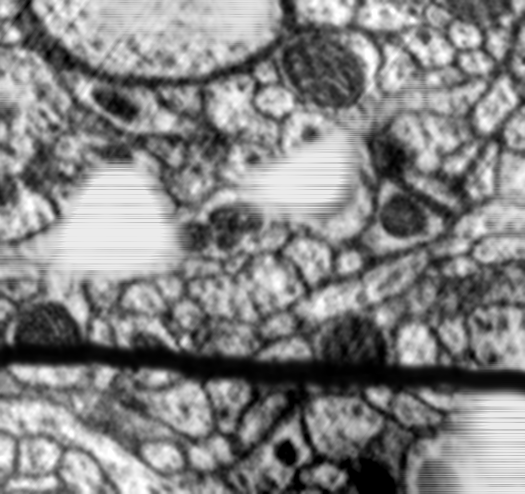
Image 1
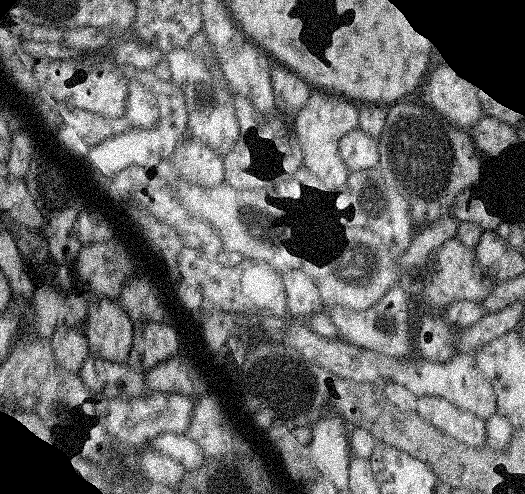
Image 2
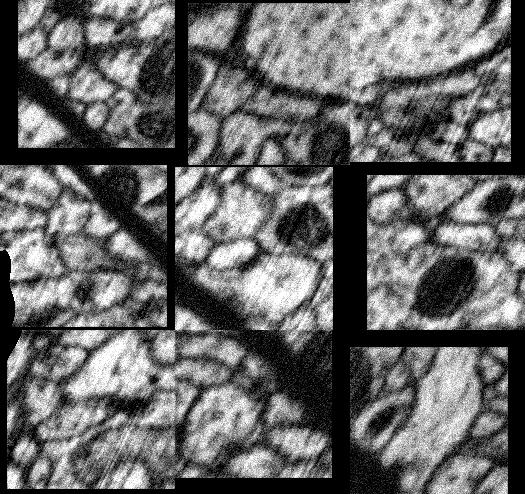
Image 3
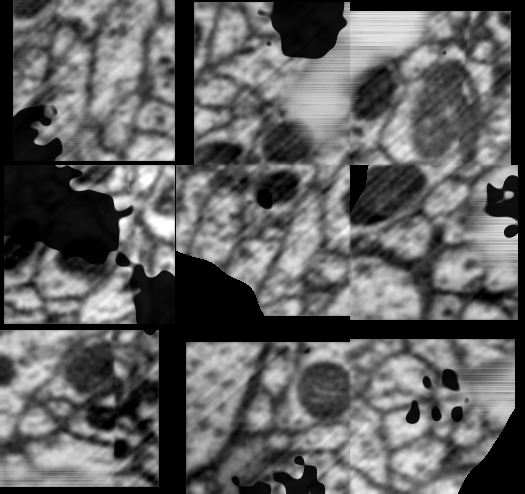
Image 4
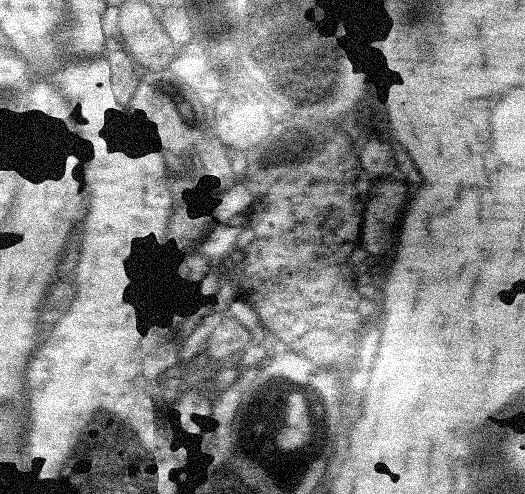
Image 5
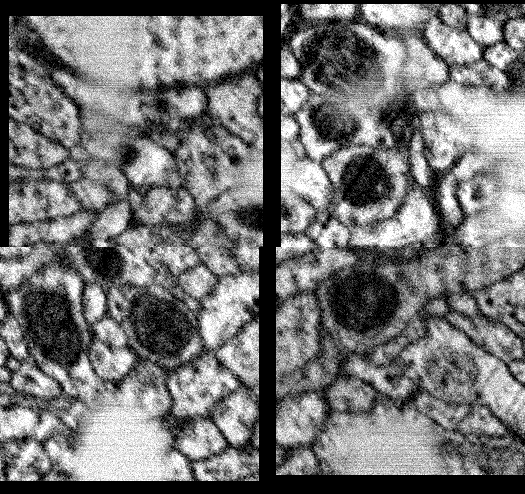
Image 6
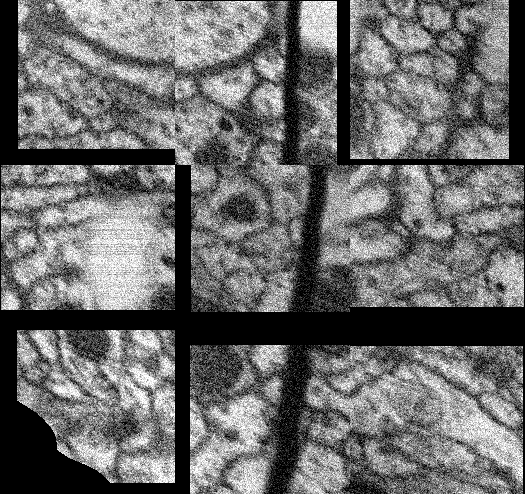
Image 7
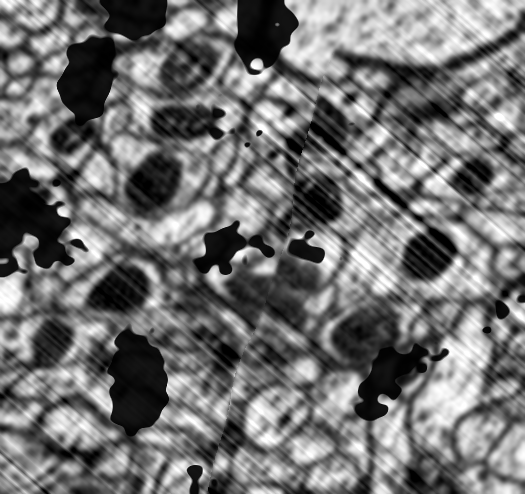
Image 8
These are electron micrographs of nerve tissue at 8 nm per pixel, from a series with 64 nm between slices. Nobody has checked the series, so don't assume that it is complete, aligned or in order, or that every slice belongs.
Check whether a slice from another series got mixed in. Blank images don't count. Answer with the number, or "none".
5

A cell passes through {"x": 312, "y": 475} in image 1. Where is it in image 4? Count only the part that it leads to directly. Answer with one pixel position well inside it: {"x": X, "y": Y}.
{"x": 500, "y": 415}

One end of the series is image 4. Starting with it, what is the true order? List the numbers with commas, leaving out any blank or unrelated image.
4, 8, 3, 7, 6, 2, 1

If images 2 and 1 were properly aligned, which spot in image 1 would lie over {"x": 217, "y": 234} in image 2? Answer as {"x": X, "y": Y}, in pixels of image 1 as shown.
{"x": 211, "y": 253}

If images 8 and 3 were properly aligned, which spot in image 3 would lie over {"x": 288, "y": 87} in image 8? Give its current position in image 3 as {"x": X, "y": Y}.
{"x": 268, "y": 100}

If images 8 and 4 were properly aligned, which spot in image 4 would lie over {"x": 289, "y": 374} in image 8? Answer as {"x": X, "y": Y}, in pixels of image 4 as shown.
{"x": 355, "y": 371}

